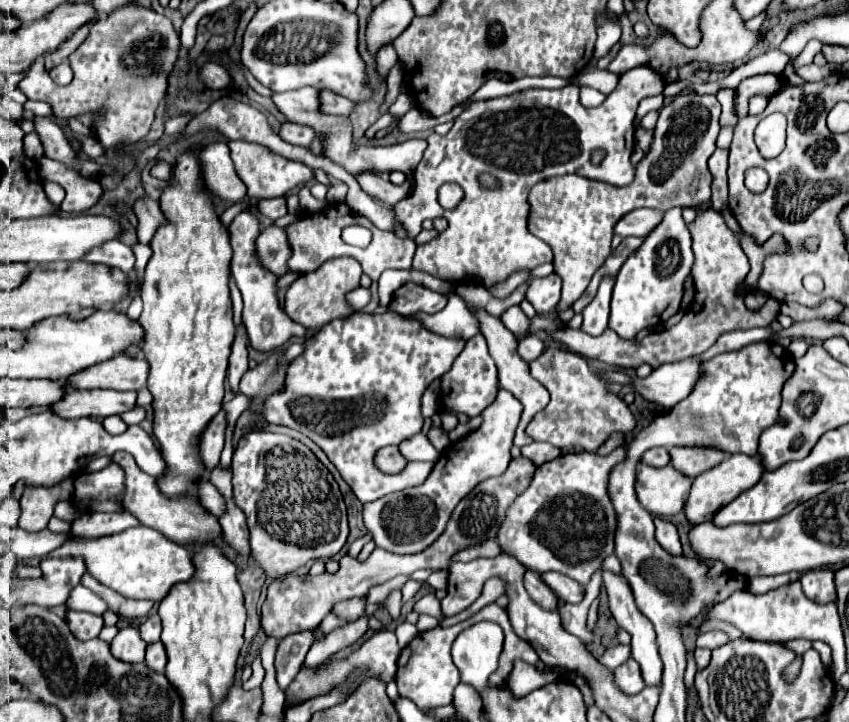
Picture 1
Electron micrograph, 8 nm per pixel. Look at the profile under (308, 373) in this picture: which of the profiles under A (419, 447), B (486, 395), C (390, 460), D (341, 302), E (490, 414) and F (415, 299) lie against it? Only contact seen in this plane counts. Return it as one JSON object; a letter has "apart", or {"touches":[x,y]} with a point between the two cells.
{"A":{"touches":[409,437]},"B":{"touches":[454,359]},"C":{"touches":[376,464]},"D":{"touches":[333,320]},"E":{"touches":[390,493]},"F":{"touches":[399,313]}}

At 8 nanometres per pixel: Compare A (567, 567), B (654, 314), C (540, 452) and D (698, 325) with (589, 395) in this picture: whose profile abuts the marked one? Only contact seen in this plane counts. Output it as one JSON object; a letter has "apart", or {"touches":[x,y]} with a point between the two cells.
{"A":{"touches":[589,451]},"B":"apart","C":{"touches":[548,443]},"D":{"touches":[574,352]}}

